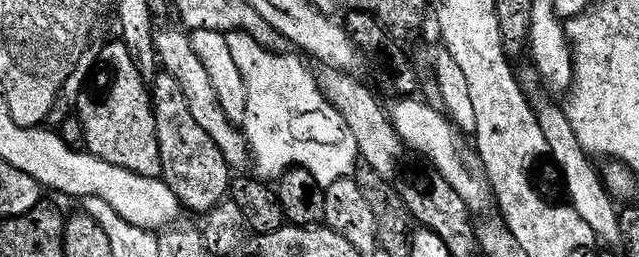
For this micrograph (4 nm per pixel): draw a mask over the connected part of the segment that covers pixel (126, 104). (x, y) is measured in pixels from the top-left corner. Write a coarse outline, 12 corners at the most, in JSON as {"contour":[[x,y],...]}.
{"contour":[[128,57],[77,98],[85,148],[161,178],[152,89]]}

